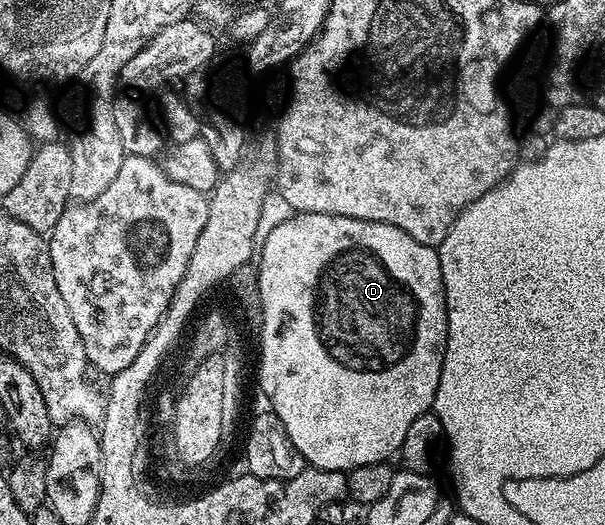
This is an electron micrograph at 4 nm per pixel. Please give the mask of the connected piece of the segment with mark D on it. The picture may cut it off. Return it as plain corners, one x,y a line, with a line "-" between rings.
294,213
293,218
285,218
269,235
264,235
263,241
259,246
259,258
261,254
261,266
256,267
257,283
259,284
259,296
261,304
259,313
261,313
261,367
258,368
257,374
261,377
261,390
265,393
265,398
270,402
272,413
283,420
283,428
287,428
287,436
291,436
291,444
299,448
299,452
305,457
306,463
314,470
340,470
348,472
359,468
363,464
375,464
392,459
400,451
403,444
403,436
407,436
407,428
411,428
414,420
419,420
419,416
430,413
435,402
435,392
439,388
439,376
443,372
443,356
447,348
447,320
450,318
450,311
445,311
445,273
446,271
439,264
437,250
427,244
419,244
403,228
395,228
391,224
379,224
371,220
355,220
351,216
331,216
330,214
298,214

